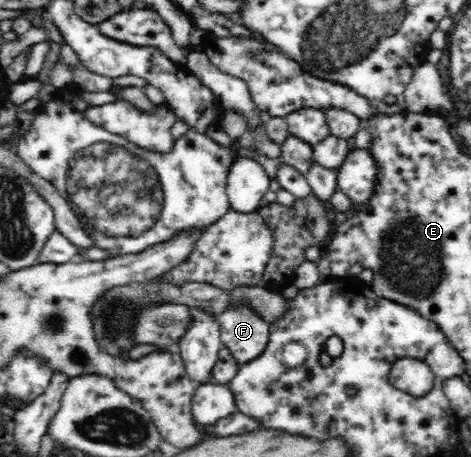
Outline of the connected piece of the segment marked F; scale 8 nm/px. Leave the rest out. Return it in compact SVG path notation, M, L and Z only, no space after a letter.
M245 300L229 301L218 321L223 346L239 364L263 354L269 340L269 324Z

